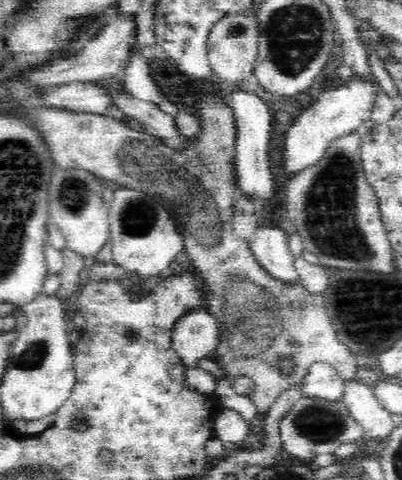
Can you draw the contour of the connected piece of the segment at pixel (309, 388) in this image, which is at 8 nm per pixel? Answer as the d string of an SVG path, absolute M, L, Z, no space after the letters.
M315 362L300 388L304 398L320 398L325 402L342 402L345 394L345 381L342 376L326 362Z

